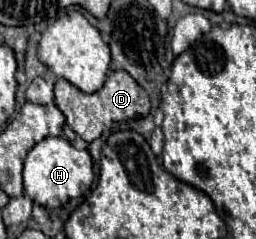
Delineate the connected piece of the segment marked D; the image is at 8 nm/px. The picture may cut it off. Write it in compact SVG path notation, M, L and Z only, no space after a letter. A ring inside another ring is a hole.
M124 70L110 72L104 86L94 94L84 94L66 80L58 80L54 92L56 92L56 106L62 110L64 116L70 116L68 124L88 144L94 142L96 138L100 138L104 132L108 132L110 124L114 124L114 122L138 120L138 118L146 118L150 114L150 100L146 96L146 92Z

